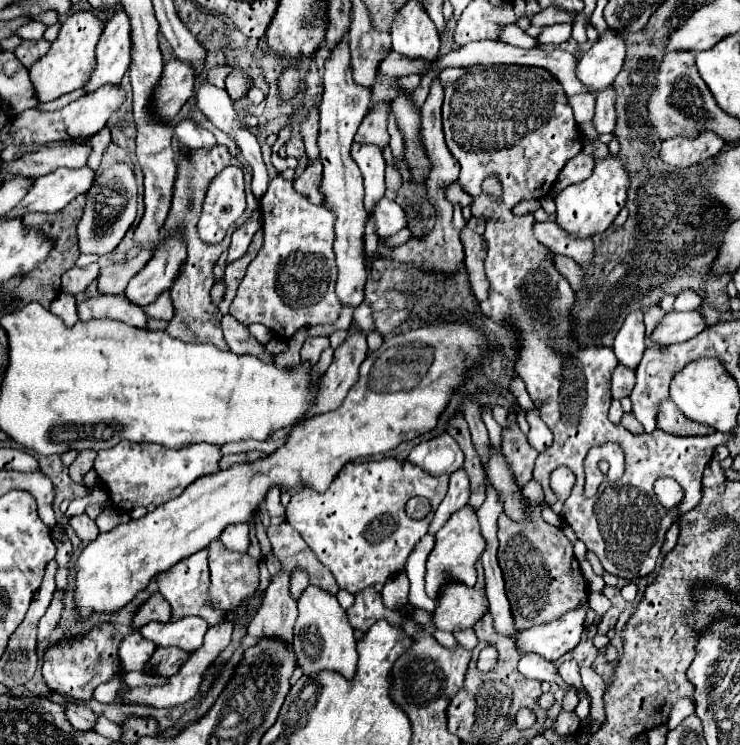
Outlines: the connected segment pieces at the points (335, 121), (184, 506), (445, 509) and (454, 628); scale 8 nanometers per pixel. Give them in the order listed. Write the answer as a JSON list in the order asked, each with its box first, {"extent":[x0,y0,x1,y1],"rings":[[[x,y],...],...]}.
[{"extent":[319,39,373,307],"rings":[[[347,39],[331,51],[331,57],[325,63],[323,75],[325,93],[319,107],[319,151],[323,163],[323,177],[321,177],[321,195],[323,207],[335,213],[335,257],[337,257],[337,297],[341,303],[349,303],[351,307],[361,305],[363,301],[363,285],[367,279],[365,269],[365,253],[363,253],[363,229],[367,223],[367,211],[363,207],[363,177],[353,161],[349,149],[353,137],[369,111],[369,103],[373,91],[369,87],[355,85],[351,79],[351,63],[349,63],[349,47]]]},{"extent":[75,323,487,617],"rings":[[[451,323],[451,325],[425,325],[407,333],[399,333],[383,341],[383,345],[369,353],[361,365],[359,381],[349,389],[345,401],[339,409],[315,415],[305,419],[305,423],[297,423],[287,433],[287,441],[283,447],[275,449],[267,457],[259,457],[251,463],[235,463],[225,471],[217,471],[213,475],[205,475],[191,483],[177,499],[159,505],[151,513],[145,507],[135,508],[130,512],[131,521],[125,525],[117,525],[109,533],[101,533],[95,541],[91,541],[77,559],[77,589],[75,603],[81,607],[87,617],[91,611],[119,611],[127,605],[139,591],[143,591],[149,581],[173,567],[177,561],[205,549],[211,541],[219,539],[221,531],[231,523],[253,523],[259,515],[259,509],[271,487],[313,487],[315,491],[327,491],[331,481],[337,477],[341,467],[359,457],[369,457],[377,453],[387,453],[395,449],[403,441],[411,441],[417,435],[435,427],[437,417],[445,409],[453,389],[463,381],[465,369],[481,359],[487,349],[485,339],[479,331]]]},{"extent":[429,469,469,533],"rings":[[[461,469],[461,471],[455,471],[451,475],[449,491],[447,491],[445,499],[441,501],[439,509],[435,511],[435,517],[431,521],[429,533],[437,533],[443,527],[443,523],[451,517],[451,513],[455,513],[461,507],[465,507],[467,501],[469,501],[469,479],[467,479],[465,469]]]},{"extent":[433,583,489,633],"rings":[[[445,583],[441,599],[437,599],[433,611],[435,629],[457,633],[473,627],[489,609],[487,609],[485,589],[465,587],[463,583]]]}]

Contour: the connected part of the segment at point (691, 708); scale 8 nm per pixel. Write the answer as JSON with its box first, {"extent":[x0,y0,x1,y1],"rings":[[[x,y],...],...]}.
{"extent":[667,699,695,729],"rings":[[[681,699],[681,701],[677,701],[677,705],[673,707],[673,711],[671,711],[671,715],[669,715],[667,727],[669,727],[669,729],[677,727],[677,725],[679,725],[687,715],[691,715],[691,713],[695,713],[695,705],[693,705],[691,699]]]}

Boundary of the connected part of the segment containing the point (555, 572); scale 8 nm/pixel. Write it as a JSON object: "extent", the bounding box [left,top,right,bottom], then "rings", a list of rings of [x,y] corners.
{"extent":[499,507,588,631],"rings":[[[541,507],[529,509],[529,521],[515,523],[507,515],[499,517],[499,567],[505,577],[505,591],[519,631],[557,619],[588,599],[588,585],[573,555],[571,541],[559,527],[543,521]]]}

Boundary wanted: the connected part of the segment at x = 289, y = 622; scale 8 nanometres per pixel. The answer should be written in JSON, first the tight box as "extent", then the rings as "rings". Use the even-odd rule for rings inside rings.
{"extent":[247,567,297,641],"rings":[[[281,567],[279,573],[271,579],[271,585],[265,591],[265,599],[251,625],[247,635],[253,637],[279,637],[283,641],[293,639],[293,625],[297,619],[297,601],[289,591],[289,573]]]}

